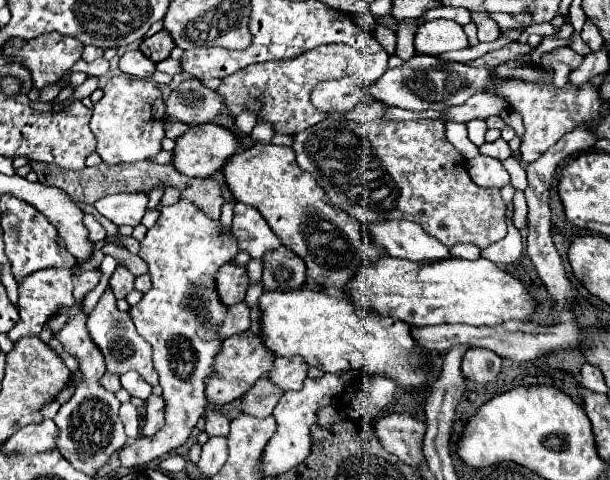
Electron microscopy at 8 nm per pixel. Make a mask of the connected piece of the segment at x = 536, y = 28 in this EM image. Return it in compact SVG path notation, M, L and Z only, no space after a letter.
M551 23L533 24L527 27L521 34L518 42L527 43L527 37L531 34L538 34L540 36L551 36L560 39L556 33L556 29L551 26Z

